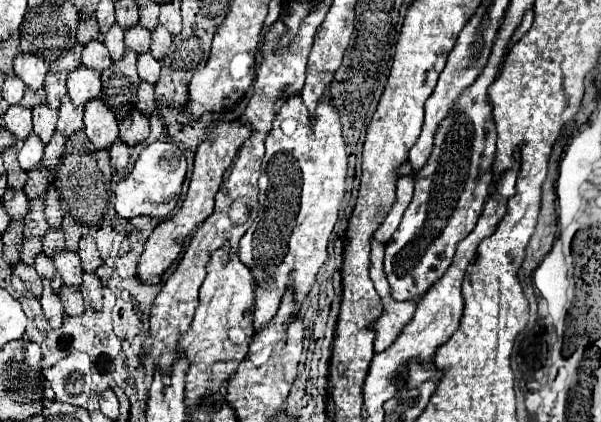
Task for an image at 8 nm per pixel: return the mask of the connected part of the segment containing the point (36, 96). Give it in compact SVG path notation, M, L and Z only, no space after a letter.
M26 89L26 93L24 93L20 105L32 109L32 107L36 107L36 105L40 105L40 103L46 103L46 93L44 93L44 89L38 89L38 91Z

